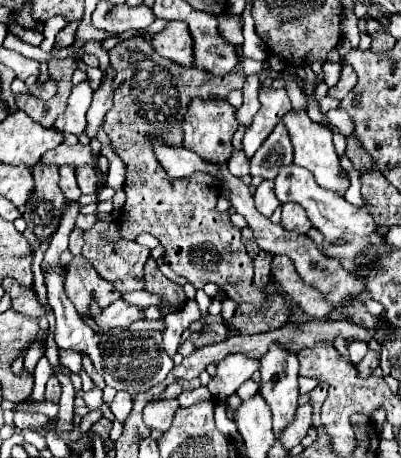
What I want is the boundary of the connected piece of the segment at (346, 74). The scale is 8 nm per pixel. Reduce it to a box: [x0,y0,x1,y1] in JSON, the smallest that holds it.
[328,66,358,100]

